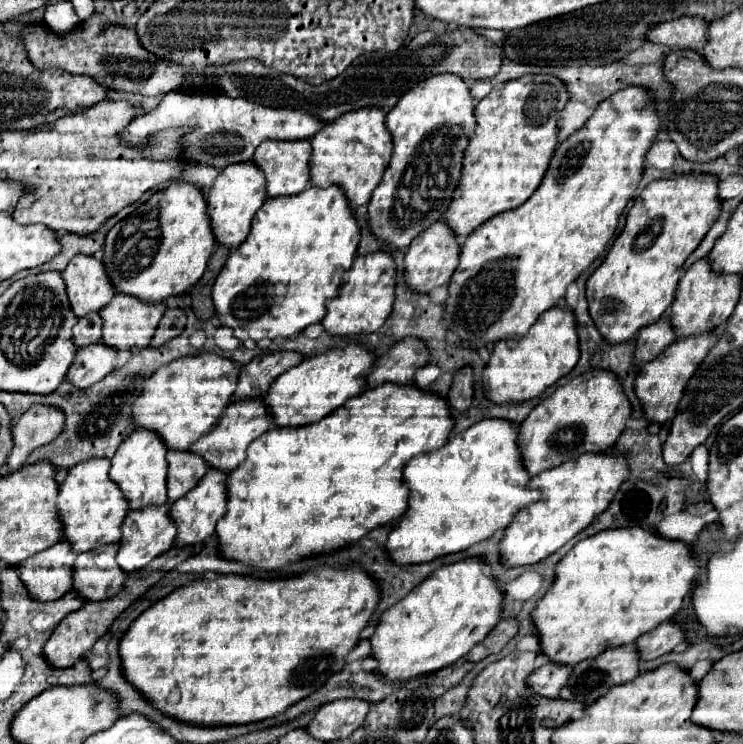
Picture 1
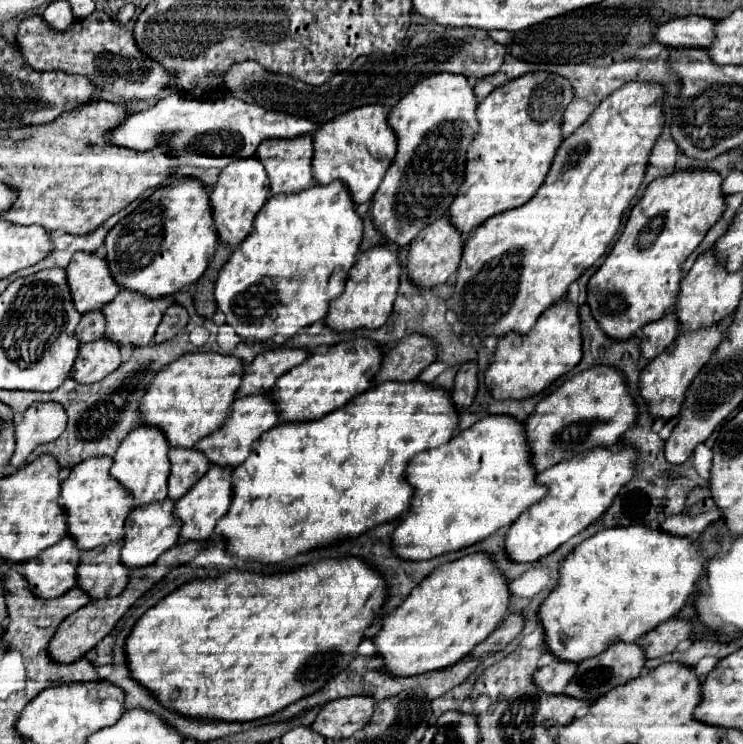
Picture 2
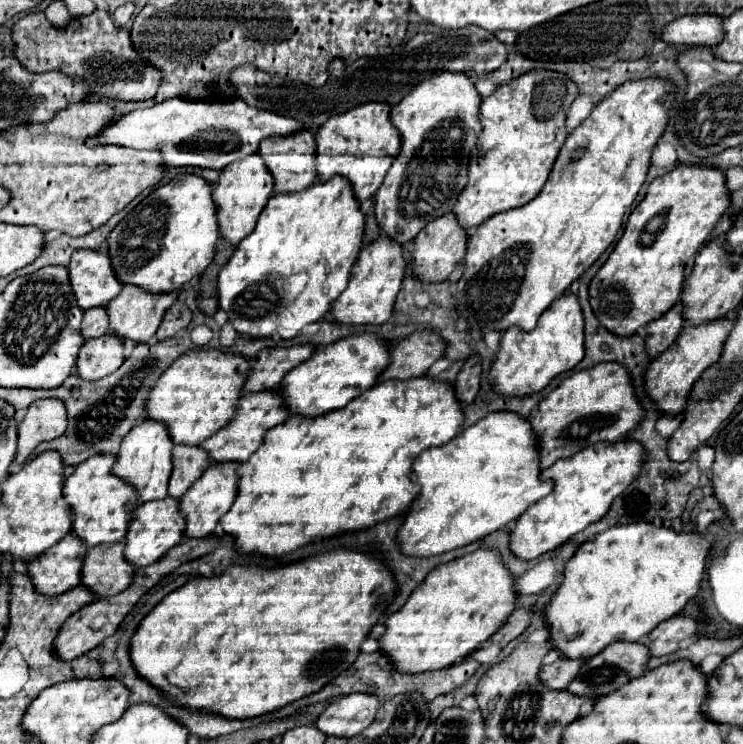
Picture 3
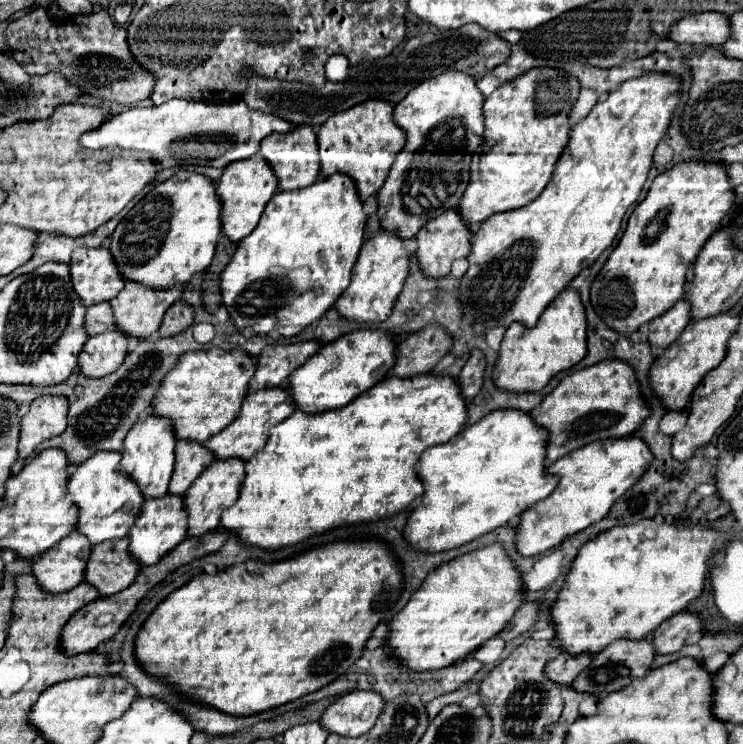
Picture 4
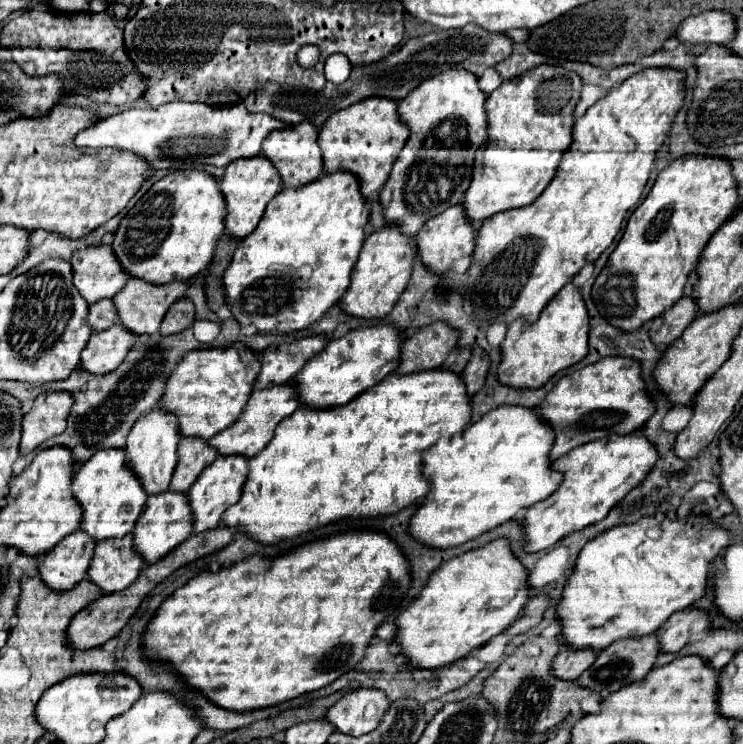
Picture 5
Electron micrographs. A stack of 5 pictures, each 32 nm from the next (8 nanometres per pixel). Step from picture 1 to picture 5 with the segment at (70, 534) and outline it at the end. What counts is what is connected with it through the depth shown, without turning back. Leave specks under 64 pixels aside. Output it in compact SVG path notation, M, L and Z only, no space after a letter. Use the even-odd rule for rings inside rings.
M100 450L86 460L74 474L72 494L82 506L80 530L88 532L96 542L130 534L146 504L140 480L124 466L124 450Z

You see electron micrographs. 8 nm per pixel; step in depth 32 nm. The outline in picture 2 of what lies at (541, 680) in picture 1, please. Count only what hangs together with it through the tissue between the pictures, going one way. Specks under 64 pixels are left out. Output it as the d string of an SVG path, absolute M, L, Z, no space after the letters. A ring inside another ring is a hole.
M554 660L552 664L538 668L534 674L534 680L542 692L560 694L568 684L568 680L574 676L574 672L576 672L576 664Z

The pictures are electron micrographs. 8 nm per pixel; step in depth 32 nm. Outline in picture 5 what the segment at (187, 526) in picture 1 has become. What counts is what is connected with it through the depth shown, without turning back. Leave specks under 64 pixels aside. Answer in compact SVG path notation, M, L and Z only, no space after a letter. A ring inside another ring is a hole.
M218 456L208 468L204 468L200 480L196 480L196 484L192 484L192 488L188 490L188 504L194 512L192 534L200 534L220 526L220 518L224 510L240 500L240 492L246 482L246 476L248 476L248 458L244 456L226 456L226 458Z

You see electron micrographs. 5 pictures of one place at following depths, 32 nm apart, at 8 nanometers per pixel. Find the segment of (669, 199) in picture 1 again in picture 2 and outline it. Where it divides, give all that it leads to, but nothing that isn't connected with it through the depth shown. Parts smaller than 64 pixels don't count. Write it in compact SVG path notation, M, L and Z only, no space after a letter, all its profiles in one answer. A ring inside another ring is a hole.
M680 170L648 184L644 196L630 210L622 236L588 280L588 306L606 336L628 340L644 324L660 320L674 306L682 264L726 208L720 186L720 174L708 170Z

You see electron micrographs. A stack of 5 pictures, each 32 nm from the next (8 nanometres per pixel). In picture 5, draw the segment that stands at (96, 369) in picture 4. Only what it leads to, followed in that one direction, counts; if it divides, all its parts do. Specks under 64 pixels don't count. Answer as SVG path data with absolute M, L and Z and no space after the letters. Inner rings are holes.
M114 324L112 328L92 334L82 356L80 366L90 374L108 374L114 372L126 358L136 336L122 328L122 324Z

